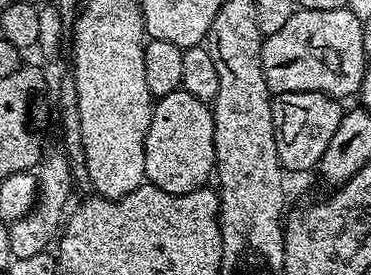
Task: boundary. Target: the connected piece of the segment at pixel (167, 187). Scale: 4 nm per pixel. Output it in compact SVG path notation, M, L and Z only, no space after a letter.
M176 90L153 103L151 128L145 141L145 177L150 187L162 194L186 194L202 189L214 177L215 128L210 103L191 96L186 90Z

